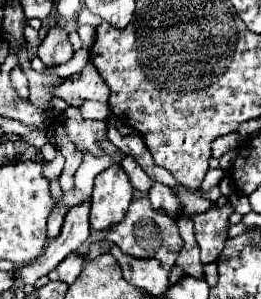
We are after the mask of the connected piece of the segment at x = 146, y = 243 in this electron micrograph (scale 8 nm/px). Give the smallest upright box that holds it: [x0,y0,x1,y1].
[106,196,184,270]

